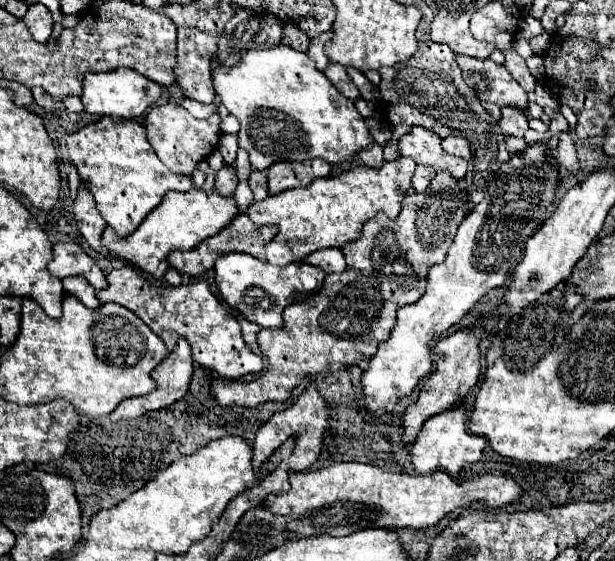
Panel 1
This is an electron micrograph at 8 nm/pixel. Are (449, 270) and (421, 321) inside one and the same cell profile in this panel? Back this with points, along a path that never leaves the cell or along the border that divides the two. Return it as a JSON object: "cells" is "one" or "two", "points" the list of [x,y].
{"cells":"one","points":[[438,296]]}

